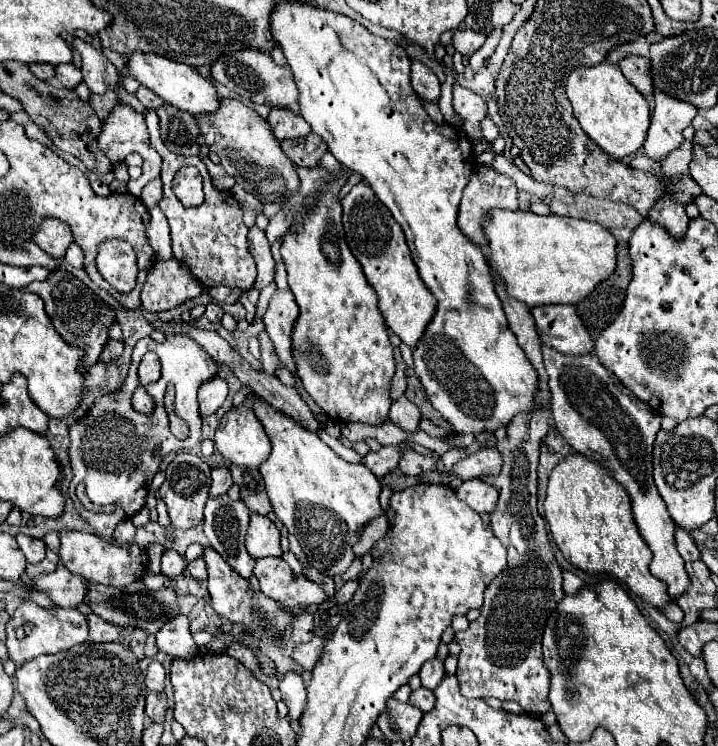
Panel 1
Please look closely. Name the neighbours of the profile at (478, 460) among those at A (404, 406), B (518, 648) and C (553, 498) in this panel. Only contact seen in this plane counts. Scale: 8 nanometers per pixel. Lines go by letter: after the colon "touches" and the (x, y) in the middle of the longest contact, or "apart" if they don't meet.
A: apart
B: touches (501, 465)
C: apart

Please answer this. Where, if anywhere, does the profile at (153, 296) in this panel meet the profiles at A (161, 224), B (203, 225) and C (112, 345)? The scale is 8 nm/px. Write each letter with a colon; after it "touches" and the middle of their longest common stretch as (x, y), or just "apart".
A: touches (164, 259)
B: touches (189, 270)
C: apart

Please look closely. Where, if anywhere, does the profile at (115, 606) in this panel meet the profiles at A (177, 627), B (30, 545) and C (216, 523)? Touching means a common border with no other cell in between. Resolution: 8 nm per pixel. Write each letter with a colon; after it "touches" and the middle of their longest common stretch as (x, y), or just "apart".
A: touches (166, 622)
B: apart
C: apart

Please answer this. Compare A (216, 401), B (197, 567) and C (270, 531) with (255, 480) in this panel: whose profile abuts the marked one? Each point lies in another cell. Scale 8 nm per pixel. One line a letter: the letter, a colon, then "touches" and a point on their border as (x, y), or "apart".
A: apart
B: apart
C: touches (259, 514)

